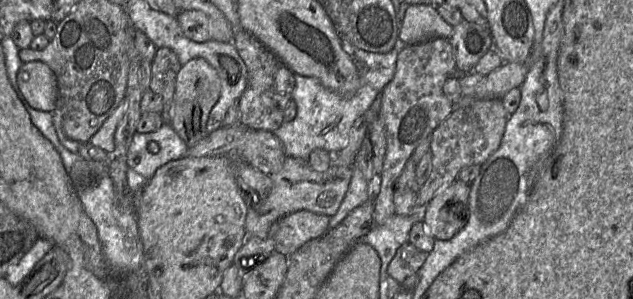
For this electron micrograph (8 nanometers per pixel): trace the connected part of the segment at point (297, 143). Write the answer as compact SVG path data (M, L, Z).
M396 40L395 46L389 52L374 53L357 48L348 41L342 41L342 49L351 57L359 74L359 88L351 96L338 95L324 87L317 78L295 74L292 100L297 106L296 117L290 122L284 122L273 132L282 142L286 155L308 161L310 153L315 149L326 150L331 155L344 149L355 120L366 113L376 96L392 80L398 54L406 46L402 40Z

